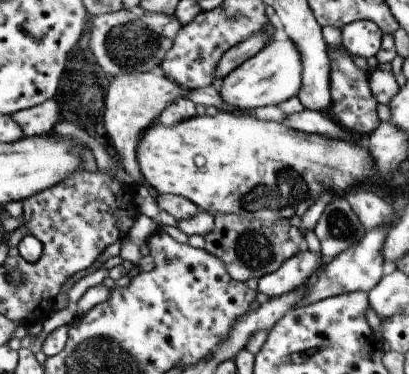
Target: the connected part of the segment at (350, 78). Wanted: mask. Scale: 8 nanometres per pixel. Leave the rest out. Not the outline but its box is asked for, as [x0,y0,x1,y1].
[328,46,382,139]

